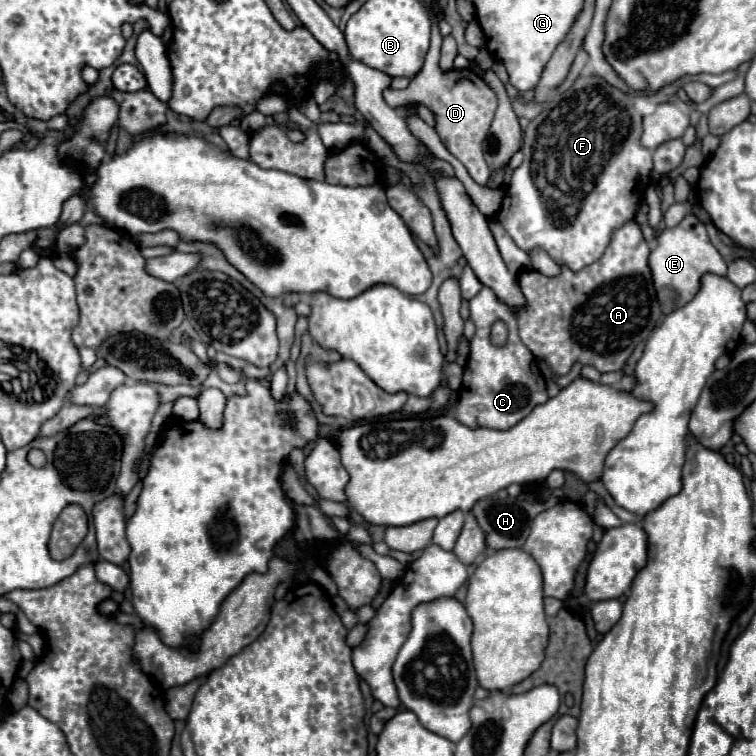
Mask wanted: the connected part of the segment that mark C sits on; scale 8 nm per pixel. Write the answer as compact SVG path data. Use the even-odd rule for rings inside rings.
M483 287L471 299L471 321L475 323L477 331L471 339L471 353L465 365L459 401L453 407L455 417L457 421L461 421L471 429L475 427L487 427L499 431L511 429L523 417L527 417L533 411L533 407L549 399L545 391L545 377L537 367L535 355L519 339L515 313L505 303L501 303L489 287ZM495 321L503 321L507 325L509 335L503 347L491 343L491 325Z

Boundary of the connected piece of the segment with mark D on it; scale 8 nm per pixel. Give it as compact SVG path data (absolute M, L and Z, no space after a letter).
M431 15L431 47L425 57L423 69L411 79L409 87L403 91L395 89L385 89L383 97L389 107L399 109L407 103L421 103L427 109L433 111L435 115L435 129L443 141L443 145L453 153L469 171L475 183L485 185L491 177L491 169L487 167L483 156L483 133L487 133L487 121L493 119L495 109L497 109L497 97L491 91L491 87L471 69L451 69L451 71L441 71L439 67L439 45L441 43L441 33L437 25L437 17Z

